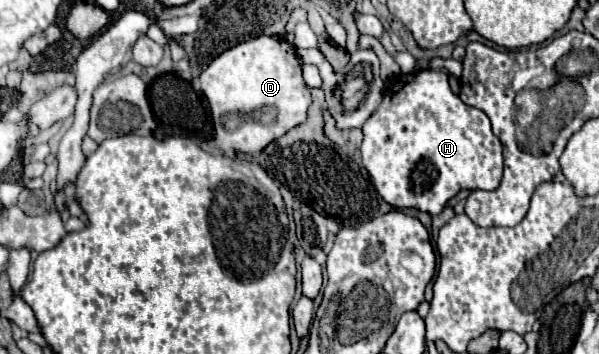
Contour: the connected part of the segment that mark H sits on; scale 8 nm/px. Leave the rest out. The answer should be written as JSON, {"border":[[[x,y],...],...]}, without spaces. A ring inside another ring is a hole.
{"border":[[[418,70],[412,74],[400,74],[388,82],[384,100],[378,110],[362,126],[362,162],[368,170],[378,194],[394,208],[418,208],[440,214],[444,204],[460,190],[496,190],[502,180],[504,160],[502,144],[492,134],[488,116],[464,104],[448,84],[448,74],[440,70]]]}

